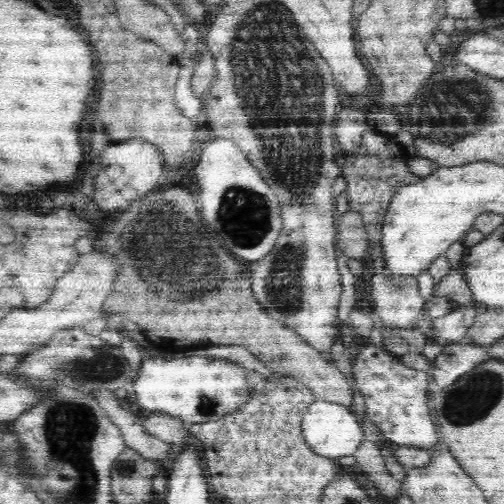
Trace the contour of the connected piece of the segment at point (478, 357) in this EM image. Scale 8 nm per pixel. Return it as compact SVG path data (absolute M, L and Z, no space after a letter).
M446 343L430 368L435 388L452 386L460 376L472 372L478 364L490 360L489 345Z

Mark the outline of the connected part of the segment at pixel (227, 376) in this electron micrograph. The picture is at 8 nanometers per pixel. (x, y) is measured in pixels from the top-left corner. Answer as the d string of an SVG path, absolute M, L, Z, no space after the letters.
M186 356L168 362L162 358L148 358L140 368L142 370L133 374L127 386L128 391L135 394L135 409L164 412L188 425L220 420L238 410L251 396L246 369L229 359Z

